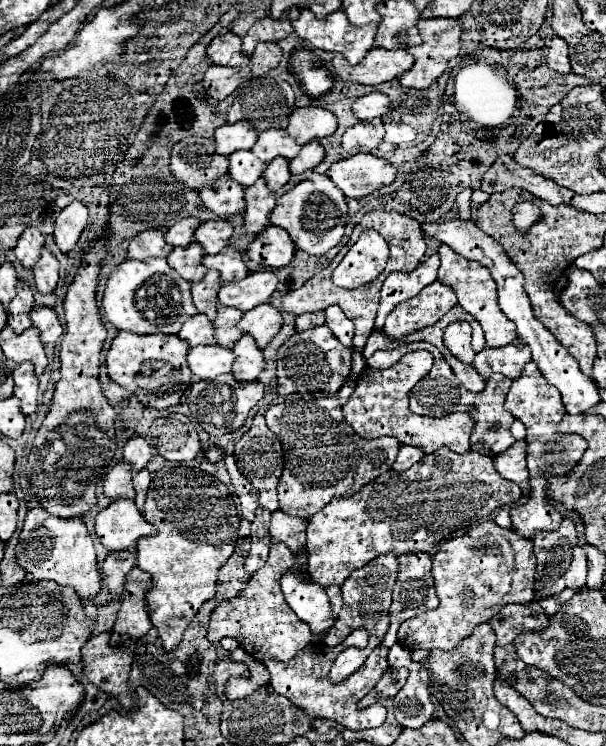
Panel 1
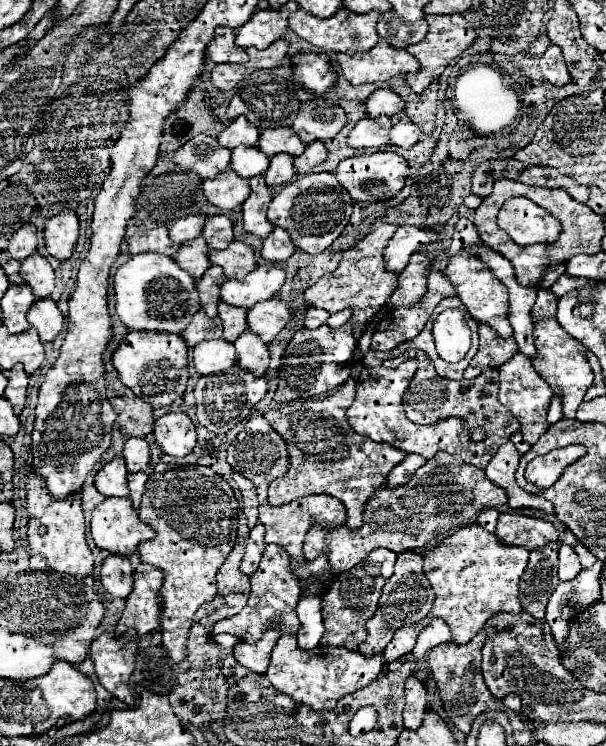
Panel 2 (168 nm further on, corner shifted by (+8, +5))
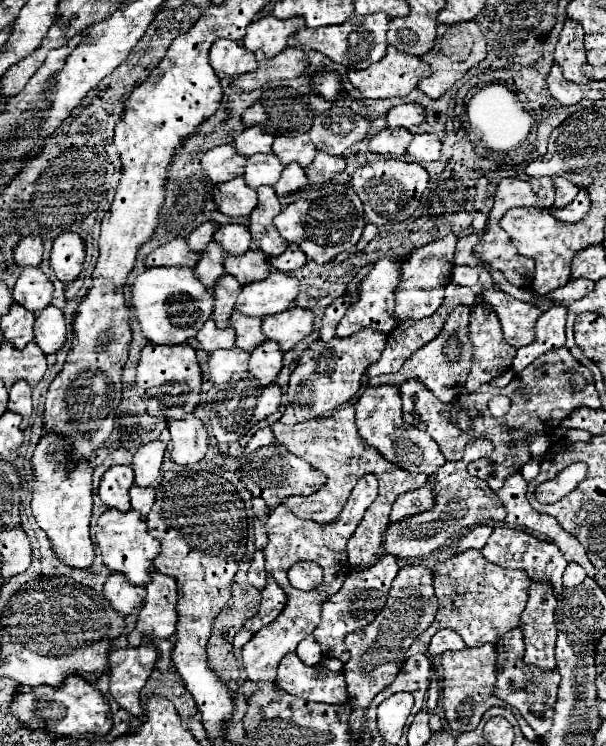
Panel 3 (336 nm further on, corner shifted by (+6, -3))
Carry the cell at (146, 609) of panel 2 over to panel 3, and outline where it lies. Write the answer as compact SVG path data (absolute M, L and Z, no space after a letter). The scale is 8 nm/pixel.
M152 572L152 580L146 584L146 600L144 606L138 612L138 620L136 620L136 628L128 634L128 644L130 646L138 646L142 640L146 638L170 638L176 630L176 582L172 580L172 576L160 574L160 572Z

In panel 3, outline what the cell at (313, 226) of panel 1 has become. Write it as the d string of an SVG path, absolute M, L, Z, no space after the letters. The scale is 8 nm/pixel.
M330 182L318 190L304 192L298 200L284 206L274 218L274 226L278 228L280 236L284 236L284 240L298 244L310 260L316 264L326 264L340 252L350 252L360 240L364 228L364 210L360 198L348 184Z

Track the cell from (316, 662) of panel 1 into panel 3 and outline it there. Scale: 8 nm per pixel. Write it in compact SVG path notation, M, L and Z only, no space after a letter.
M294 652L286 654L278 666L276 684L302 700L324 704L348 704L348 692L344 684L344 670L330 672L328 668L306 666Z

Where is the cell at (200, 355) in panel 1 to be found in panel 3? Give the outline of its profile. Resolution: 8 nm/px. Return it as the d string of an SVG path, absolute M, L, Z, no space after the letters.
M240 348L212 352L210 358L208 358L210 380L214 384L224 384L224 382L230 380L232 374L246 372L248 370L248 358L250 358L250 354L240 350Z

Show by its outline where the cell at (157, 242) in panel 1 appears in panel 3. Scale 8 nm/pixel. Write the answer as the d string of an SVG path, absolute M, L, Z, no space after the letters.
M176 238L170 240L158 248L154 248L146 258L144 264L146 266L194 266L200 260L198 252L192 252L186 246L184 238Z

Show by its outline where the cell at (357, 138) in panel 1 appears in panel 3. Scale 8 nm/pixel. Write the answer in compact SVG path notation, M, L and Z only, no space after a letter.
M386 128L386 130L370 136L368 150L374 154L390 154L392 158L400 158L406 152L406 146L410 144L410 140L412 140L412 134L408 130Z

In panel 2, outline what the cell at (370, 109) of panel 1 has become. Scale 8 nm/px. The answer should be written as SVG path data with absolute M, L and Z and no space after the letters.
M384 88L384 90L376 90L368 100L366 100L366 112L372 118L378 118L382 114L386 116L394 116L400 114L404 110L406 102L402 100L400 94L396 94L392 88Z

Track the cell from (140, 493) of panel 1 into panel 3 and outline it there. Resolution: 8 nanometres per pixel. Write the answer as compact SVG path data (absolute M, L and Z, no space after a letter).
M132 486L130 488L132 508L138 510L142 514L142 518L146 518L146 514L150 512L150 508L154 504L154 498L156 498L154 488L140 488L140 486Z

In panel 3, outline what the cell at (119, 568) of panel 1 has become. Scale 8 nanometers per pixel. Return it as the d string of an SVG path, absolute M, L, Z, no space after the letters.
M112 572L104 584L104 598L120 616L128 616L138 612L146 598L146 590L144 586L132 586L120 572Z

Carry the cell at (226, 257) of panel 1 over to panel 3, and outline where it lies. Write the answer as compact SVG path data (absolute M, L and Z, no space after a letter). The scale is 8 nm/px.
M250 250L240 256L226 256L224 272L232 274L242 286L256 280L264 280L270 274L268 256L260 250Z

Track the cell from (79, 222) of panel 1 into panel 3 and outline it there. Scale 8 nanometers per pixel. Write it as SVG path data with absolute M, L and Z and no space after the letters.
M64 232L52 242L50 266L58 280L72 282L84 264L84 240L76 232Z

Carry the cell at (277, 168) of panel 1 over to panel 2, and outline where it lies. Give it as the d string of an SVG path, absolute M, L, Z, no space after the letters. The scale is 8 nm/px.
M276 154L276 156L272 156L270 168L264 174L264 178L266 178L266 184L270 188L276 188L276 186L288 184L294 174L296 174L296 170L294 170L294 156Z

